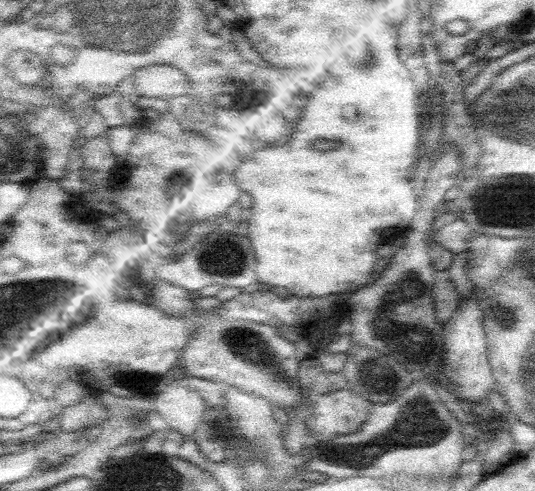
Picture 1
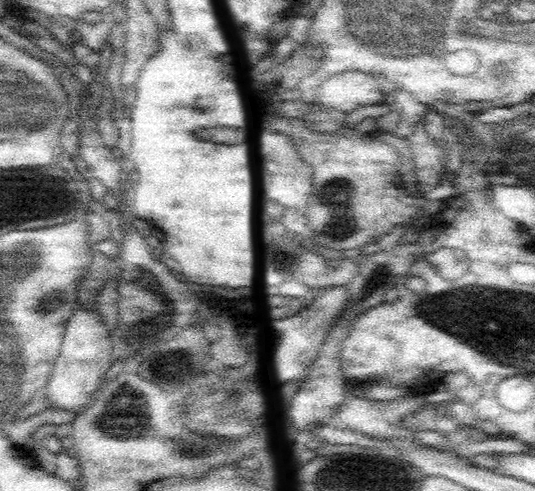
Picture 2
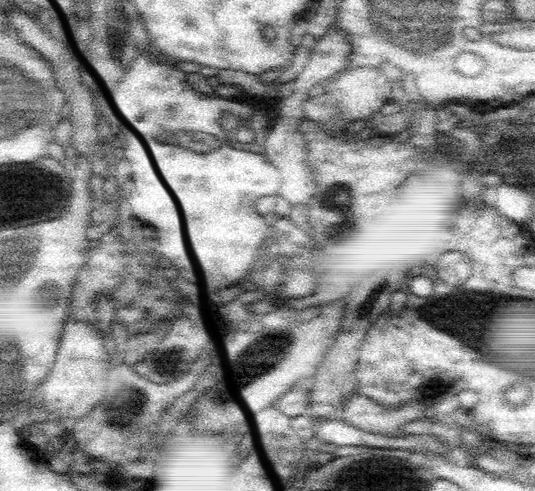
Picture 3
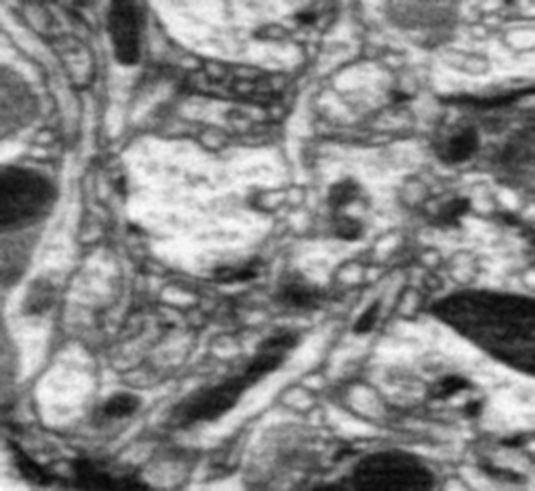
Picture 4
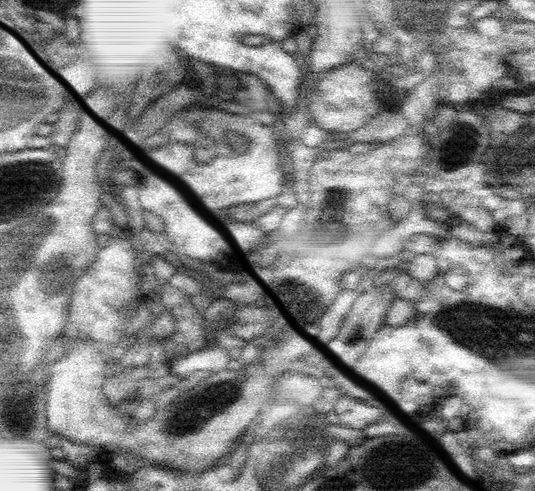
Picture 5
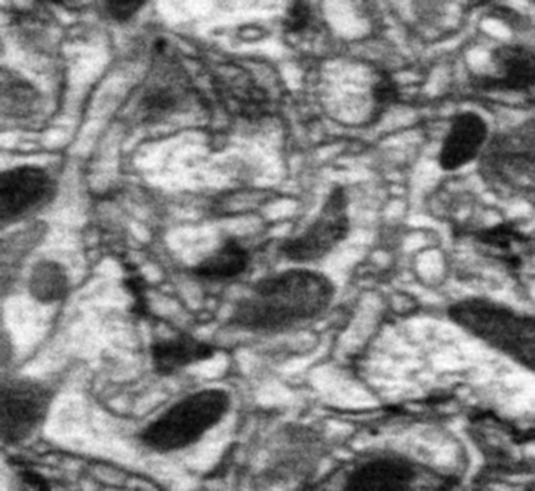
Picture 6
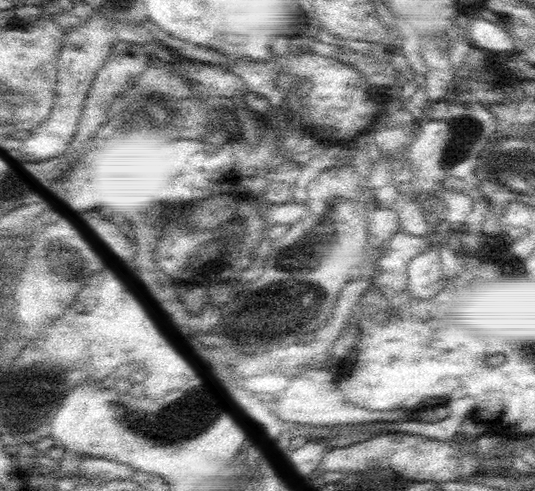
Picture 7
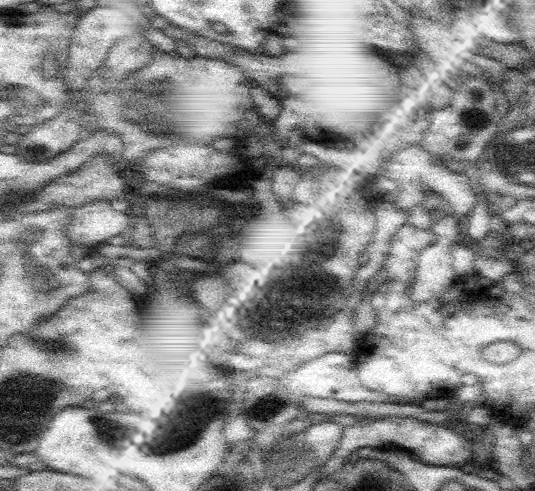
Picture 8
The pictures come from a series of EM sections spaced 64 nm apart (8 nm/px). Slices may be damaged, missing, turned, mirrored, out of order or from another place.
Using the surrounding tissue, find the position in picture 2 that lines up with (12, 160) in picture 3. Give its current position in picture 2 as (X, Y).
(14, 162)

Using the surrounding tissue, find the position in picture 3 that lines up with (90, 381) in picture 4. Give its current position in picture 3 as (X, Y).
(101, 376)

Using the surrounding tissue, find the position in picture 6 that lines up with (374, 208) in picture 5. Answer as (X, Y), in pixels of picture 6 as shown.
(378, 204)

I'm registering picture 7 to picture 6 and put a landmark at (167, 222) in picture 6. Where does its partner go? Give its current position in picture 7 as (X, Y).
(153, 235)

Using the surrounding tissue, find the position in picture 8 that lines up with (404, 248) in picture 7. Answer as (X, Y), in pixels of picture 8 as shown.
(413, 238)

